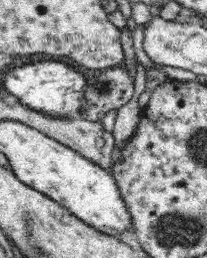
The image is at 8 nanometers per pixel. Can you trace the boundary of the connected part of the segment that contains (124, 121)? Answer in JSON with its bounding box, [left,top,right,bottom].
[113,62,145,149]

